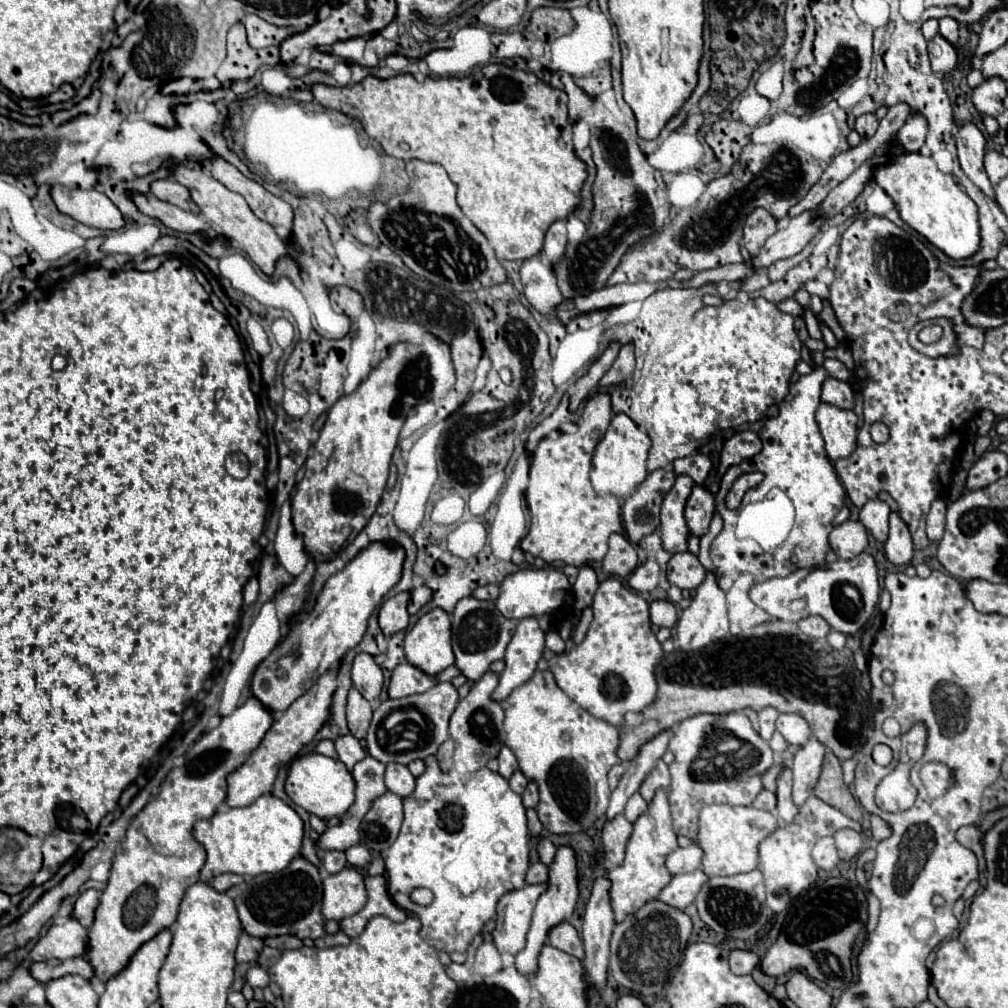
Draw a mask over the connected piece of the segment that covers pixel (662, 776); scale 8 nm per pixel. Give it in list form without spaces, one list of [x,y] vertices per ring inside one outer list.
[[[659,760],[659,762],[657,762],[657,766],[647,774],[645,782],[641,784],[639,794],[649,802],[649,800],[653,798],[653,792],[655,792],[657,788],[669,788],[669,784],[671,784],[669,768],[667,768],[667,764],[665,764],[663,760]]]

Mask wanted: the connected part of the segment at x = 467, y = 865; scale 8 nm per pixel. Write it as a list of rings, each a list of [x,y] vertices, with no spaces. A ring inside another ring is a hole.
[[[429,756],[425,758],[425,764],[427,764],[427,770],[417,778],[417,788],[413,790],[411,796],[403,798],[403,806],[405,806],[405,818],[403,818],[403,824],[401,824],[401,832],[397,836],[397,840],[393,842],[393,846],[389,850],[383,852],[383,858],[385,858],[385,874],[387,877],[387,888],[389,888],[389,894],[393,898],[393,902],[397,906],[401,906],[403,910],[409,910],[413,914],[417,914],[417,918],[421,920],[421,938],[425,942],[429,942],[433,948],[437,948],[439,952],[465,952],[467,946],[471,944],[471,940],[481,932],[481,928],[495,916],[495,906],[497,906],[497,900],[511,892],[511,890],[517,890],[525,884],[525,872],[529,868],[529,830],[527,830],[527,816],[525,816],[525,806],[523,806],[523,798],[513,792],[509,788],[509,782],[499,774],[499,772],[493,772],[489,768],[481,768],[477,772],[471,772],[471,774],[459,774],[455,770],[449,770],[449,772],[443,772],[437,764],[437,758],[435,756]],[[419,886],[425,886],[433,892],[435,900],[431,906],[417,906],[415,902],[411,902],[409,894],[413,888],[419,888]]]

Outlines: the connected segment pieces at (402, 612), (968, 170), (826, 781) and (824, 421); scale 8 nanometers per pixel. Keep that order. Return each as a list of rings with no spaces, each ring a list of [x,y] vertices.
[[[409,592],[397,594],[393,598],[387,598],[379,608],[379,626],[385,636],[391,636],[399,630],[405,630],[409,626],[409,614],[407,614],[407,602]]]
[[[967,122],[955,132],[957,152],[959,152],[959,164],[963,172],[971,178],[971,182],[983,190],[983,194],[993,196],[993,186],[983,170],[983,156],[985,156],[985,136],[981,130]]]
[[[827,750],[827,754],[825,754],[823,772],[821,772],[819,782],[815,786],[815,796],[821,798],[823,802],[831,804],[833,808],[841,810],[845,816],[849,816],[853,820],[863,818],[861,806],[857,804],[857,800],[853,798],[853,794],[845,786],[843,776],[841,776],[841,764],[831,750]]]
[[[821,402],[817,408],[817,424],[825,440],[825,450],[833,462],[855,450],[857,416],[853,410],[841,410],[839,406]]]

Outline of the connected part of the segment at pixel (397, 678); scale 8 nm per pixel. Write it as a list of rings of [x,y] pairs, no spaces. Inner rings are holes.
[[[403,662],[393,670],[387,692],[389,692],[389,698],[405,698],[411,694],[421,694],[421,692],[433,688],[437,682],[449,682],[453,676],[459,676],[459,674],[461,672],[455,666],[449,666],[443,672],[439,672],[437,676],[427,676],[417,666]]]

